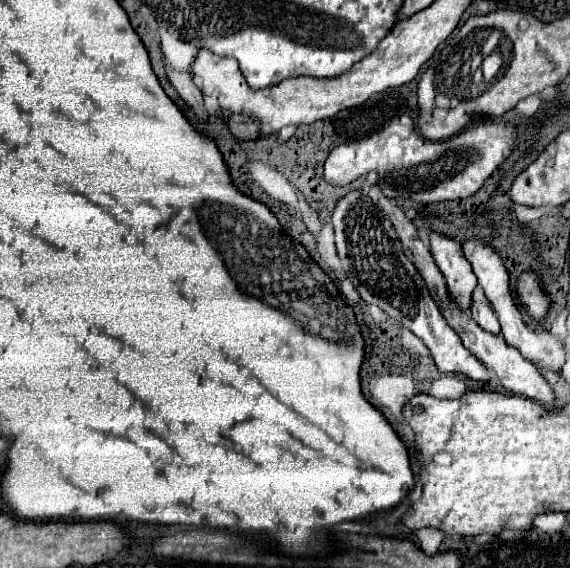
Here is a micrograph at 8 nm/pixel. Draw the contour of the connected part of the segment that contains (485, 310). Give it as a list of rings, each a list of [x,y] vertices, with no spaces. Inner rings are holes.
[[[473,300],[473,302],[471,302],[471,308],[469,308],[469,316],[471,316],[479,326],[483,326],[485,330],[491,330],[493,334],[497,334],[497,332],[501,330],[493,306],[487,304],[487,302],[477,302],[477,300]]]

